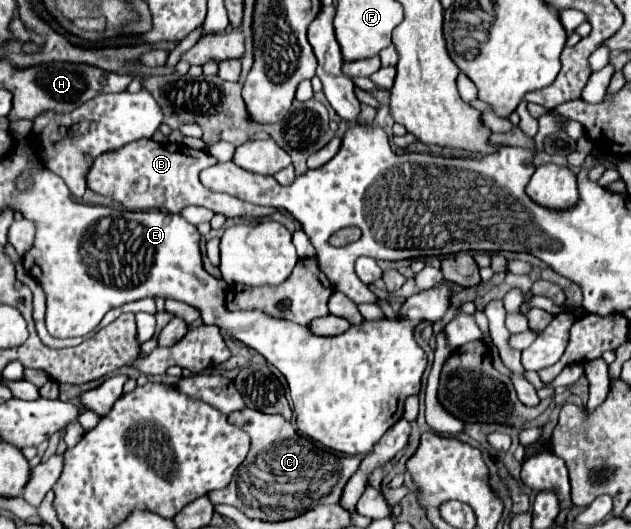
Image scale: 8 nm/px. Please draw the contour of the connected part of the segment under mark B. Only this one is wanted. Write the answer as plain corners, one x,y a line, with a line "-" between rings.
139,139
123,145
117,151
107,151
99,155
91,167
89,187
99,195
119,201
127,211
159,209
167,213
179,213
187,205
201,205
211,209
213,213
223,213
227,217
265,217
277,211
273,207
245,203
225,193
213,195
213,191
205,189
199,181
199,171
215,163
217,159
213,159
205,151
189,149
179,143
157,143
153,139

